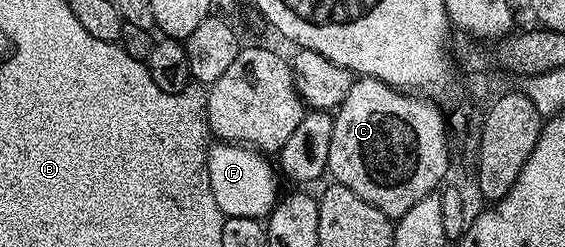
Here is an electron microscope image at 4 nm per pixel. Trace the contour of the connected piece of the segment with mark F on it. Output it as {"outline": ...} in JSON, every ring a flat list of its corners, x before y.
{"outline":[[213,143,205,166,211,179,211,195,225,217,268,218,279,200,279,173,266,154,240,143]]}

